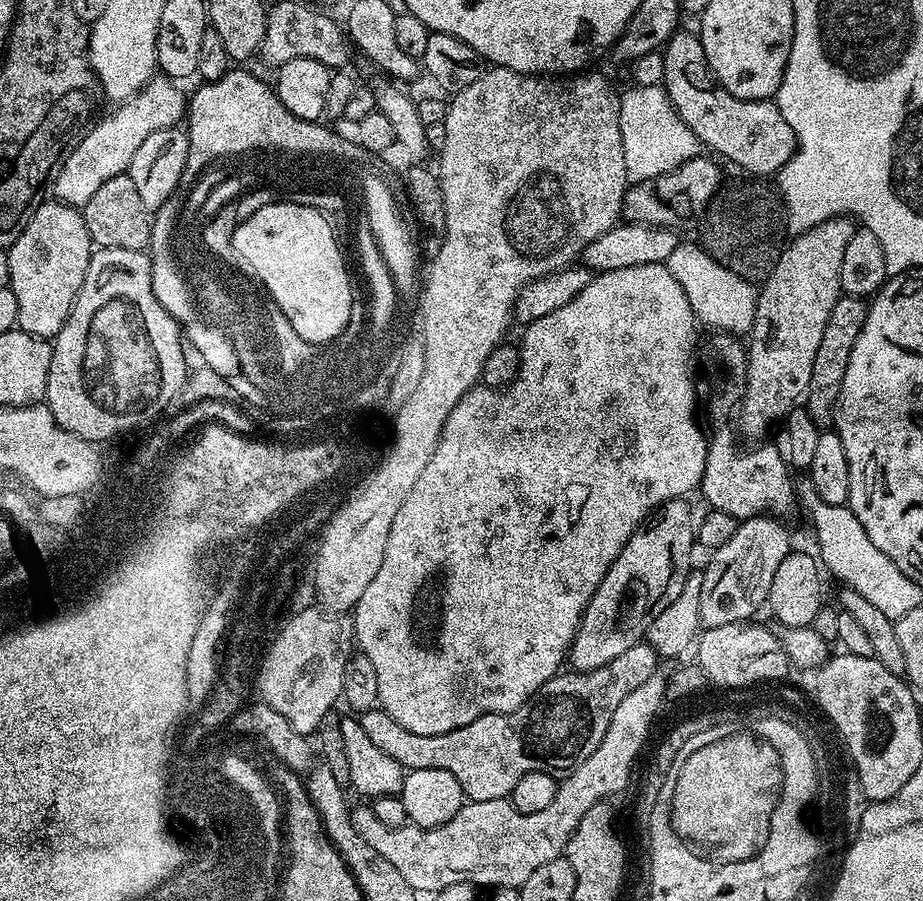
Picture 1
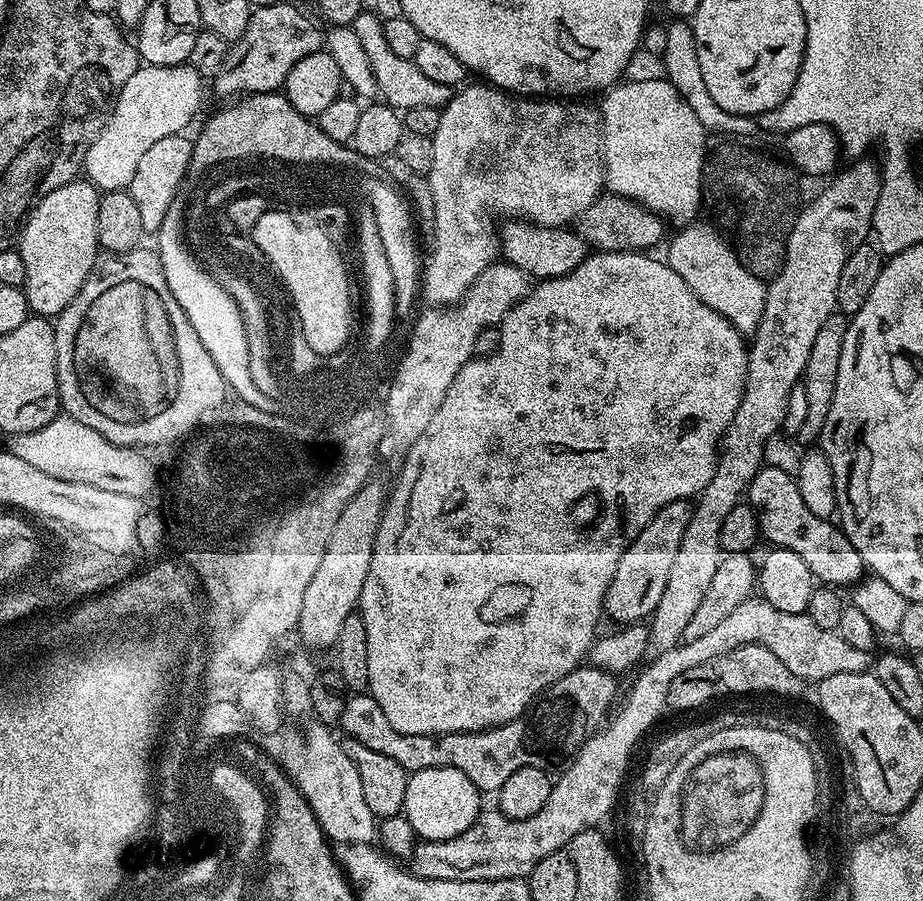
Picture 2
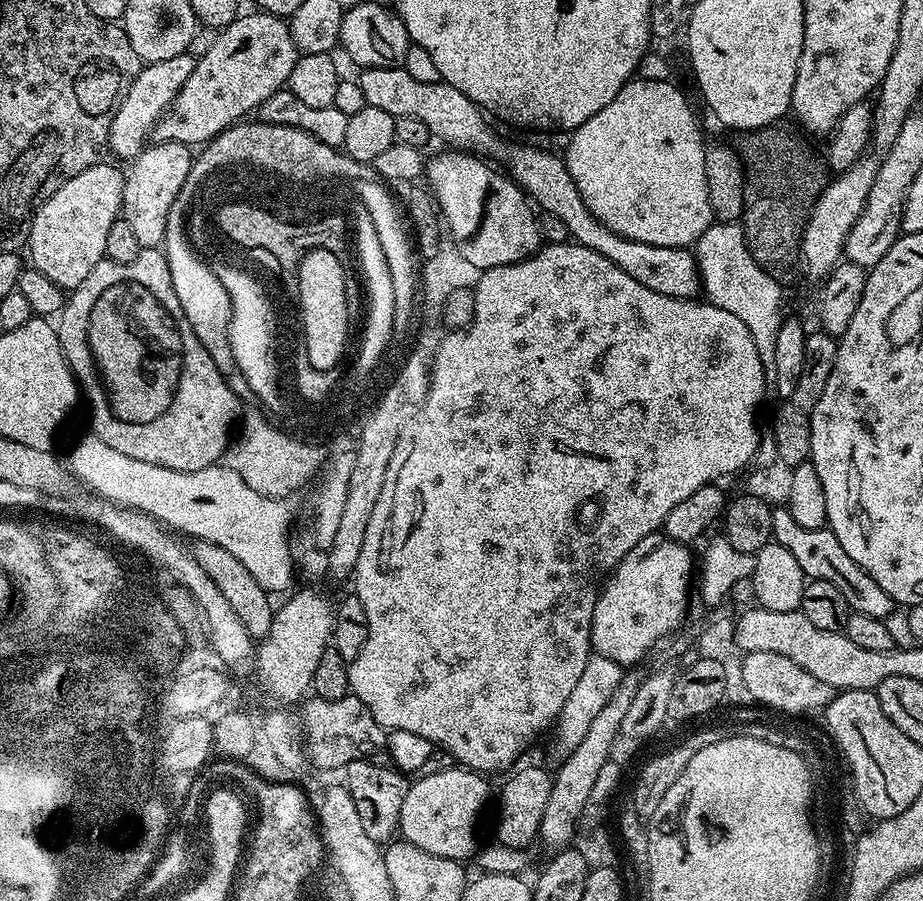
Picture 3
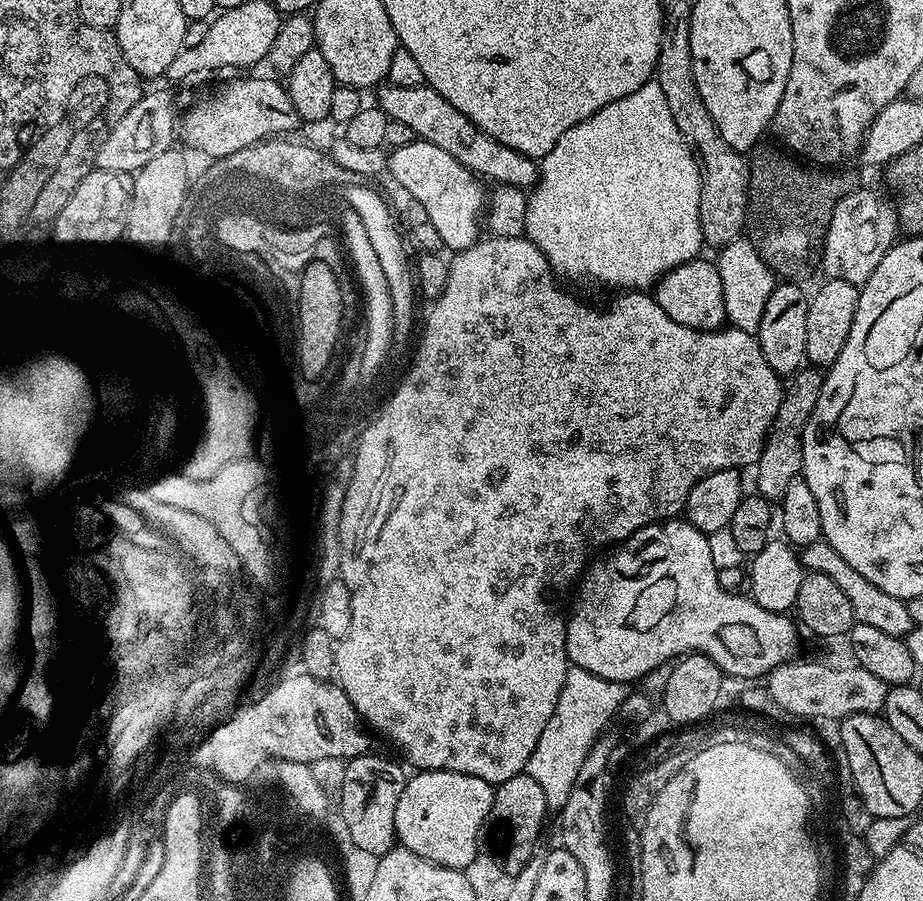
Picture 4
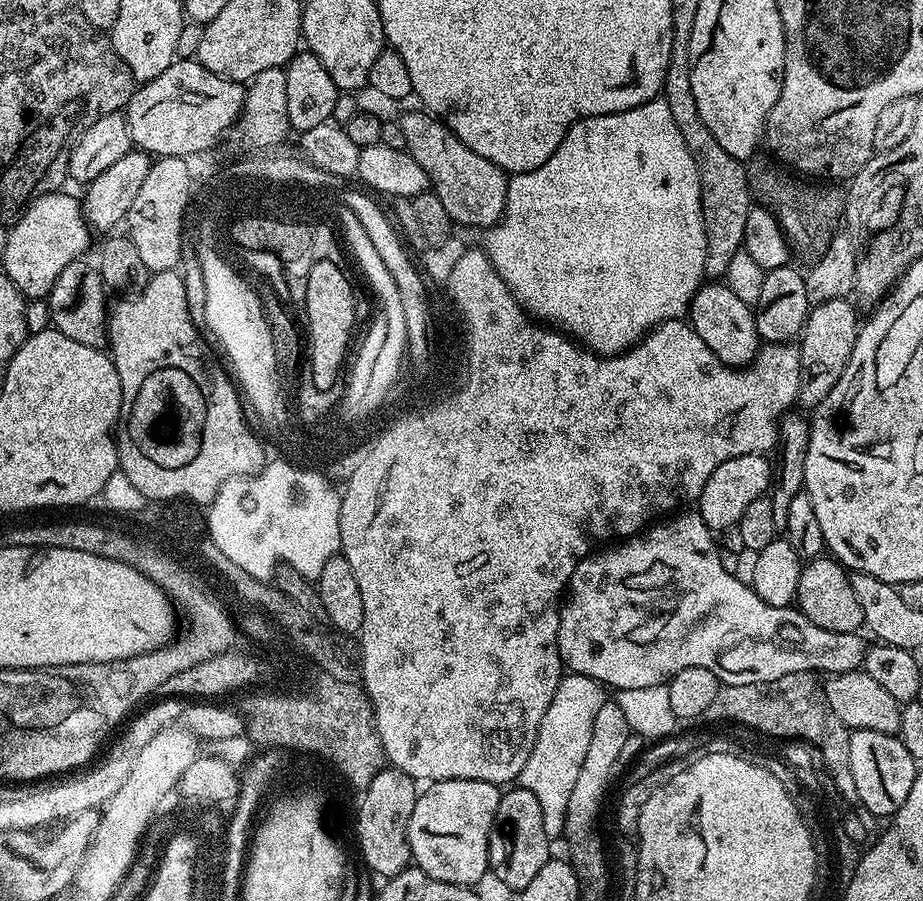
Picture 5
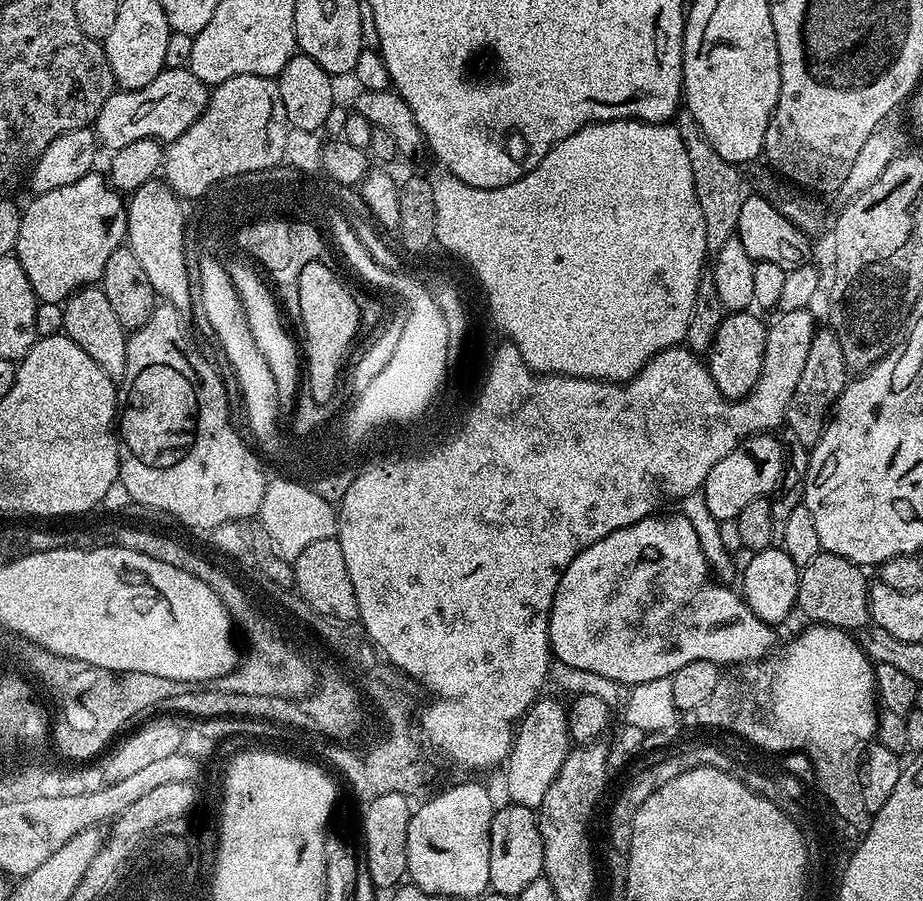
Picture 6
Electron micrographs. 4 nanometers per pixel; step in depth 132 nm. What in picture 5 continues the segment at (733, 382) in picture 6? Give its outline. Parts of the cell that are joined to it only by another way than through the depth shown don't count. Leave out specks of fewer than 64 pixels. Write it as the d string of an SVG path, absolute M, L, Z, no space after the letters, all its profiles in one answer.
M705 282L693 294L686 313L692 329L718 354L718 358L732 368L742 368L752 363L752 359L762 347L762 341L756 325L756 314L753 305L742 302L727 282Z

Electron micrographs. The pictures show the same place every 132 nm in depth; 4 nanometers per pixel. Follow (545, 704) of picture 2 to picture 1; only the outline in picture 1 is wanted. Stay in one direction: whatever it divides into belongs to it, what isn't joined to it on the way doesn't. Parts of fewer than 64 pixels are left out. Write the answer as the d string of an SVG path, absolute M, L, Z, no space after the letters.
M641 642L626 650L626 654L618 654L614 662L589 672L569 671L569 676L558 674L532 695L518 710L502 714L486 714L482 718L474 718L470 726L458 726L458 730L450 730L446 734L414 734L406 730L399 722L394 722L390 714L382 707L374 707L359 713L358 719L362 730L374 741L394 762L398 762L406 770L450 770L454 778L458 778L458 786L462 786L465 797L473 800L502 800L511 797L514 786L518 786L518 778L531 772L550 772L567 774L576 768L602 742L602 734L606 734L606 726L610 726L610 718L614 718L614 710L618 710L622 698L630 694L630 690L638 690L646 678L650 678L658 670L658 655L647 642Z

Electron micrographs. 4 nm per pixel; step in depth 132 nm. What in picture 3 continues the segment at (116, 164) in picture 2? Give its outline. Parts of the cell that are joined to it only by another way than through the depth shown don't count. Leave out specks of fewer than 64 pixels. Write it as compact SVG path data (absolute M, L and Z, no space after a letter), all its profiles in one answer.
M186 51L174 58L166 58L153 64L145 63L141 67L138 78L134 78L122 106L118 106L114 114L114 122L108 135L110 152L121 156L124 162L131 162L136 159L136 155L144 151L152 129L160 121L160 117L171 108L174 98L182 90L186 78L190 78L195 65L196 60Z

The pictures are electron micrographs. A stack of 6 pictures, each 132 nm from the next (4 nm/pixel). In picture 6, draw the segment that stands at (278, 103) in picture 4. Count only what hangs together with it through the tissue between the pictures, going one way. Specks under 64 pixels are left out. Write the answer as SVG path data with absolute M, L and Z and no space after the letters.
M165 68L154 82L138 90L117 90L106 98L94 121L97 141L103 147L105 144L109 153L114 153L142 138L161 142L177 140L204 112L209 95L209 85L200 81L188 68Z

